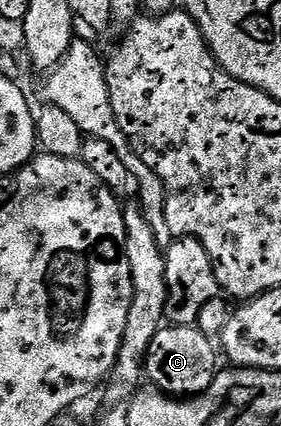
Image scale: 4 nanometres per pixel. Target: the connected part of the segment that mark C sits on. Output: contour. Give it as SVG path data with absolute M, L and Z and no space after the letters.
M171 324L160 328L157 338L153 338L153 342L147 351L145 361L146 379L159 391L167 393L172 398L200 396L215 381L217 375L217 367L215 368L217 348L216 345L214 348L211 344L214 344L212 337L206 336L205 333L199 331L198 327L189 324Z

